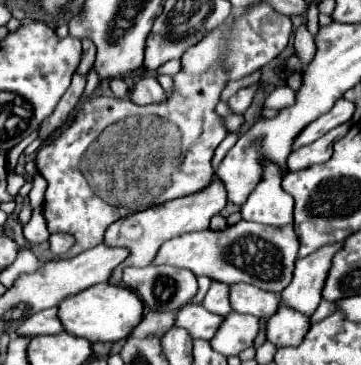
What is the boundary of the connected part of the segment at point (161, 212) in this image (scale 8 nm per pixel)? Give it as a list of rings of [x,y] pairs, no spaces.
[[[215,179],[215,185],[211,189],[205,189],[205,193],[193,193],[191,197],[179,197],[175,201],[167,201],[163,205],[149,207],[139,213],[131,213],[119,221],[115,221],[107,231],[105,231],[105,243],[111,247],[125,247],[129,251],[127,259],[115,269],[111,275],[111,283],[121,283],[121,273],[125,267],[145,267],[149,265],[155,257],[159,247],[183,233],[191,231],[203,231],[209,227],[209,219],[217,215],[227,203],[227,191],[221,187],[221,181]]]

